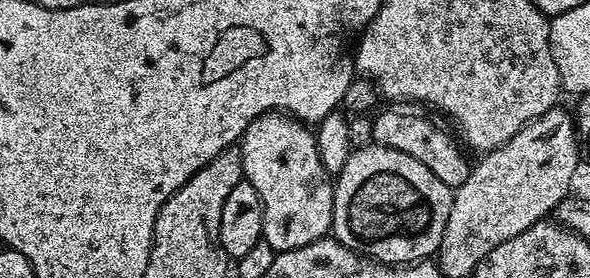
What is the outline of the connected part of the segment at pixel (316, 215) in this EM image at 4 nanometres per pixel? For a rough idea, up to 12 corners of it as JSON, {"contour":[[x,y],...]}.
{"contour":[[262,114],[243,177],[276,252],[330,231],[335,187],[315,130]]}

